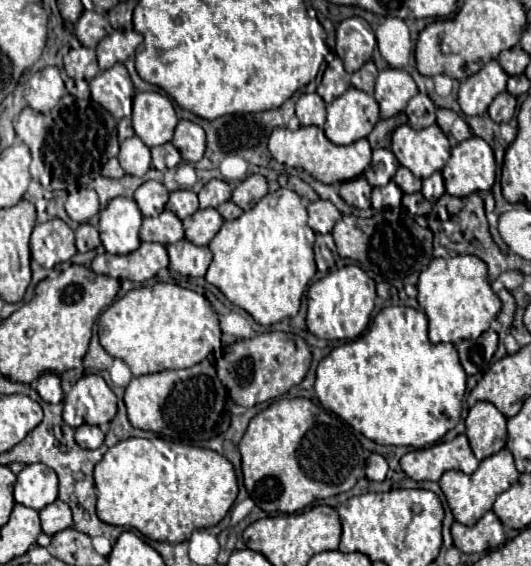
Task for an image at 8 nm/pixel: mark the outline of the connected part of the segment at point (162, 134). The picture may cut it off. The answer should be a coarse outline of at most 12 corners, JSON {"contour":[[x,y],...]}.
{"contour":[[133,97],[133,129],[147,147],[173,139],[169,97]]}

